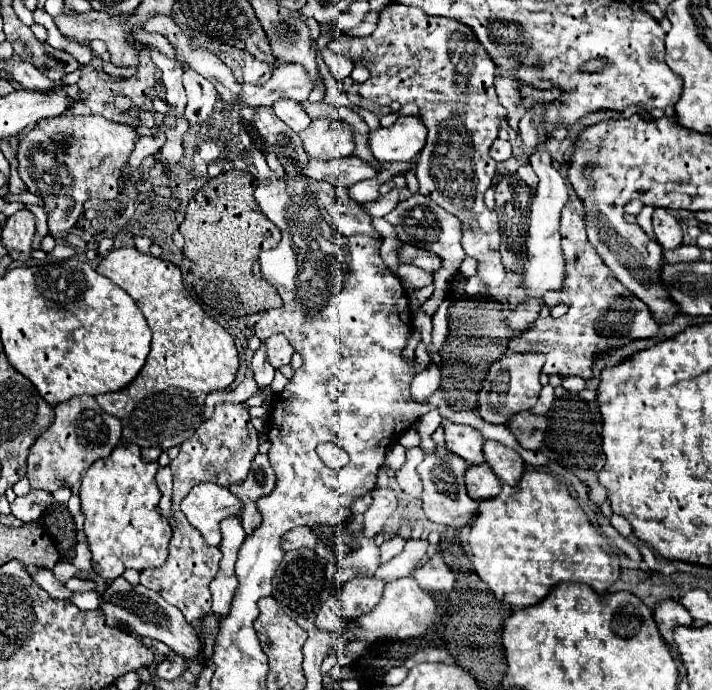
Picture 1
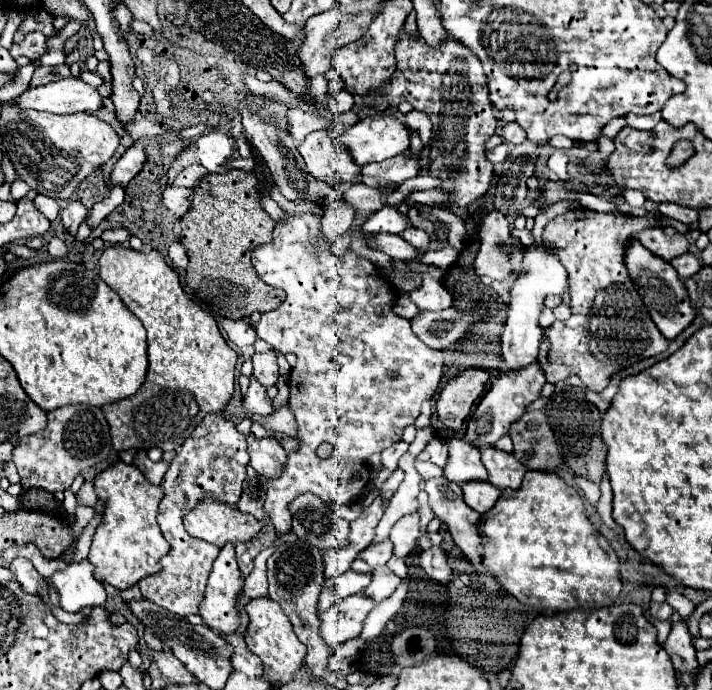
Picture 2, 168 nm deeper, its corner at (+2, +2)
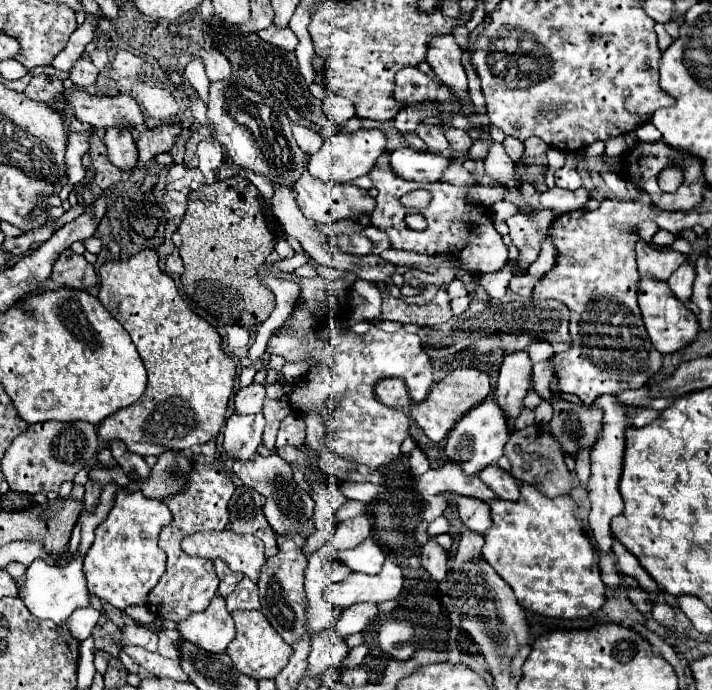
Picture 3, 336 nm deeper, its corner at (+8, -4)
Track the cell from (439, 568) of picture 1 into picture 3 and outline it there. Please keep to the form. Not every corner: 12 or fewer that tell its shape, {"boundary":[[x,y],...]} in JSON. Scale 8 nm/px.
{"boundary":[[428,541],[420,563],[436,579],[446,577],[446,551]]}

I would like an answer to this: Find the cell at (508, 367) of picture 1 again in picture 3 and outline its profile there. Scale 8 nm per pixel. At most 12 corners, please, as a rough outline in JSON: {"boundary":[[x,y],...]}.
{"boundary":[[490,397],[456,423],[446,459],[470,475],[502,457],[512,429]]}

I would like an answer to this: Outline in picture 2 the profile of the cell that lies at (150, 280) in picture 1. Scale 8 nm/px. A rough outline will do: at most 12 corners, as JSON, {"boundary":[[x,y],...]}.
{"boundary":[[160,251],[102,281],[148,331],[148,375],[106,405],[116,451],[178,451],[234,393],[236,351]]}

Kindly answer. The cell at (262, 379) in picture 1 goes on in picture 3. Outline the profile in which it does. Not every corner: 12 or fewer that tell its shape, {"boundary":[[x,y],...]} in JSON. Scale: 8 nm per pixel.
{"boundary":[[234,413],[226,421],[224,449],[250,459],[262,443],[262,413]]}

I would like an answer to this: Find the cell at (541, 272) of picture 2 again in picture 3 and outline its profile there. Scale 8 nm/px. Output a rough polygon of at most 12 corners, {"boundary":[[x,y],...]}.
{"boundary":[[528,353],[504,355],[496,399],[510,427],[530,387]]}

